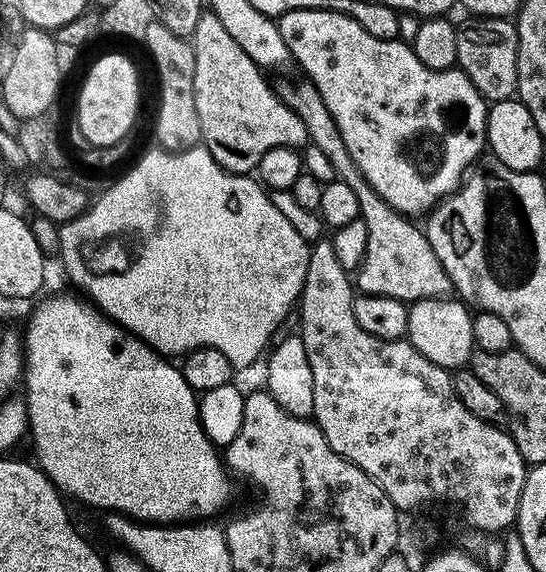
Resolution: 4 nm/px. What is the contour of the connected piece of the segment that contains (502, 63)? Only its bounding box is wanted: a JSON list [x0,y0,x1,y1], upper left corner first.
[456,16,518,101]

